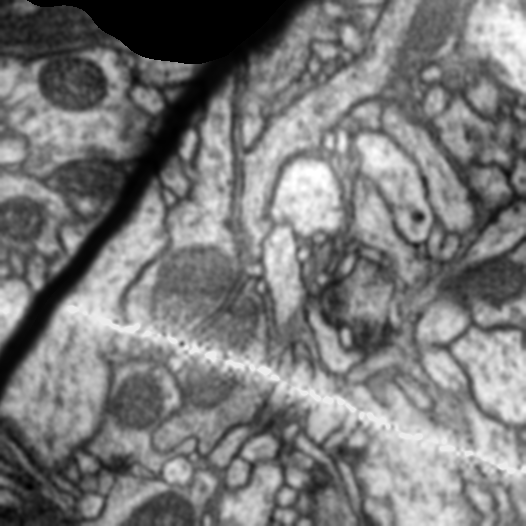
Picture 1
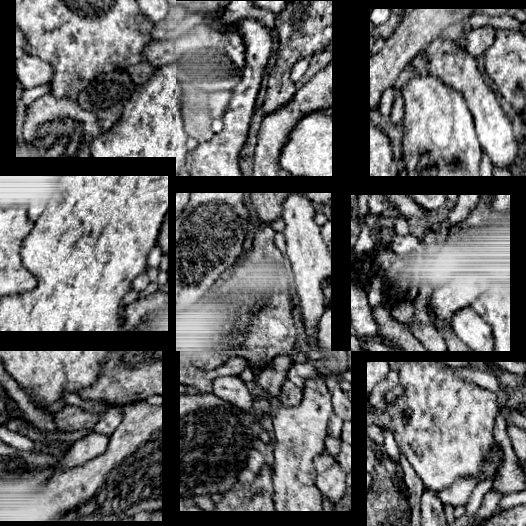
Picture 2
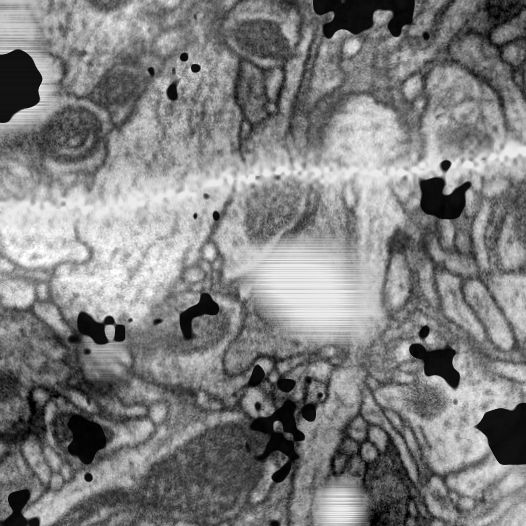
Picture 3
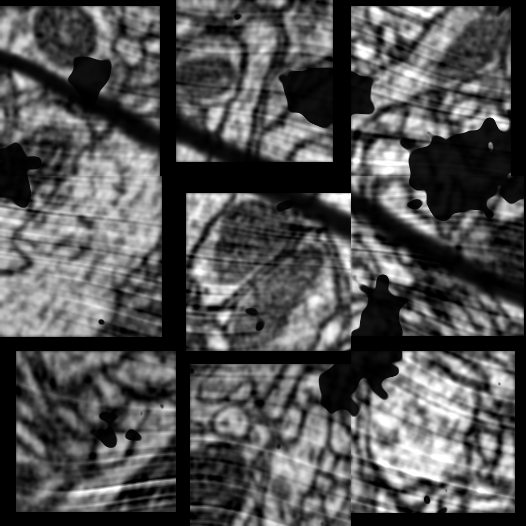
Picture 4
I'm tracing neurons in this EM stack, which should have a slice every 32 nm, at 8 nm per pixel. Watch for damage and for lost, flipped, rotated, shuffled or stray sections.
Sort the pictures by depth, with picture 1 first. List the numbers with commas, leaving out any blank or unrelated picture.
1, 4, 2, 3

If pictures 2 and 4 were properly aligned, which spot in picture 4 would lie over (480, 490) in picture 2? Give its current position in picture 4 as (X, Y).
(439, 495)

